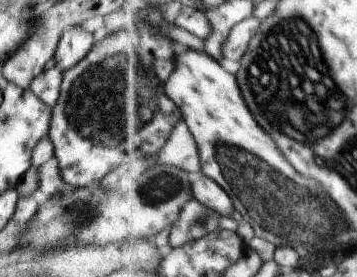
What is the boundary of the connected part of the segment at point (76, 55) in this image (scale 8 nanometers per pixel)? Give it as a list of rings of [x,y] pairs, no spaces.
[[[82,26],[69,27],[59,38],[53,57],[56,66],[63,71],[75,67],[91,51],[97,37],[98,35]]]

